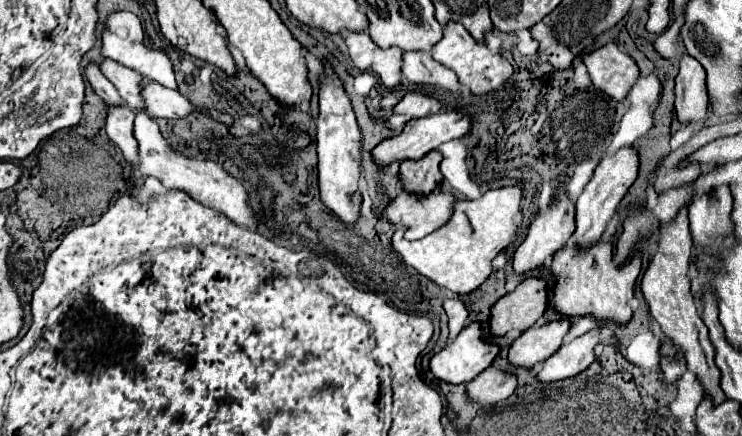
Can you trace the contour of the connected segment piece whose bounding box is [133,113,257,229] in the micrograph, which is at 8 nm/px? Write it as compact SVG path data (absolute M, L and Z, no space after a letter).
M139 113L135 117L133 133L135 133L135 139L139 143L139 147L137 147L137 153L139 153L137 169L139 169L139 173L157 177L165 185L165 189L185 191L189 197L195 197L195 201L199 201L211 209L219 209L223 215L227 215L231 221L235 221L239 225L247 225L249 229L257 227L255 211L251 211L247 207L245 187L237 179L229 177L227 171L223 171L217 163L205 161L205 159L187 159L183 155L173 153L173 149L165 143L163 135L159 133L157 123L145 113Z

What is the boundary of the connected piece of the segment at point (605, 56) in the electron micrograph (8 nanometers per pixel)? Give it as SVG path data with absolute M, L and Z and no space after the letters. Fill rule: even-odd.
M607 43L585 55L583 63L589 71L593 89L613 101L623 101L639 77L637 63L621 53L615 43Z

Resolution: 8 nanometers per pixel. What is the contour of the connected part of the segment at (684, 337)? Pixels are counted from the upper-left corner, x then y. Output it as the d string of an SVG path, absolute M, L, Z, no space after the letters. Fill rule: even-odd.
M681 209L679 215L675 217L675 221L661 227L659 249L657 249L655 257L651 259L651 263L643 275L641 291L647 299L649 313L659 323L659 327L663 329L663 335L669 337L675 345L679 345L683 349L685 359L687 359L687 369L693 371L701 379L701 385L711 395L713 403L721 403L721 401L725 401L725 393L721 389L721 373L713 361L715 349L709 341L707 327L699 317L697 301L695 301L695 297L691 297L691 279L687 277L691 247L693 245L691 245L687 209Z

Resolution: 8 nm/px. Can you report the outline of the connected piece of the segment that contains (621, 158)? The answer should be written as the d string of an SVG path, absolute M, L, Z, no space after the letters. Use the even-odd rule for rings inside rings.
M621 147L617 153L601 159L591 181L585 185L585 189L575 205L575 233L571 235L571 243L575 243L575 247L587 249L589 245L595 245L601 239L607 223L615 215L619 201L623 199L627 189L633 185L633 181L637 177L637 169L639 169L639 159L631 147Z

